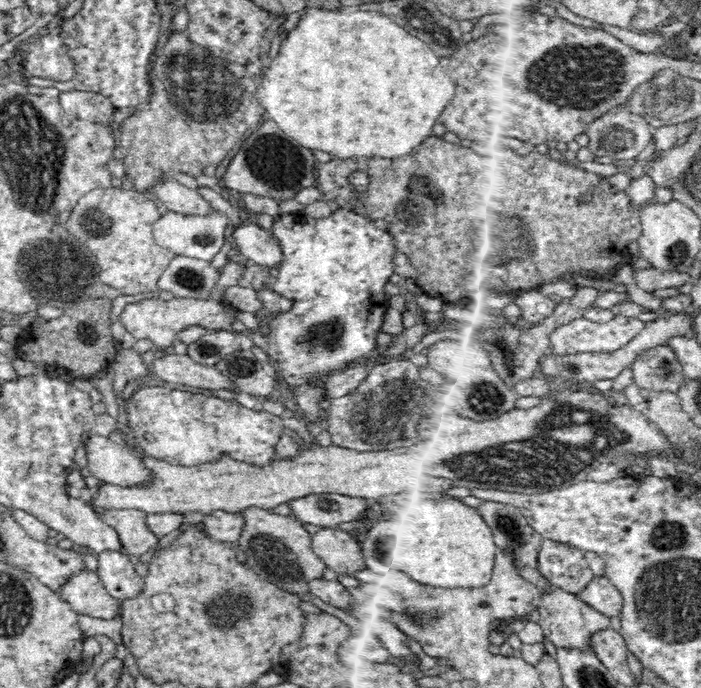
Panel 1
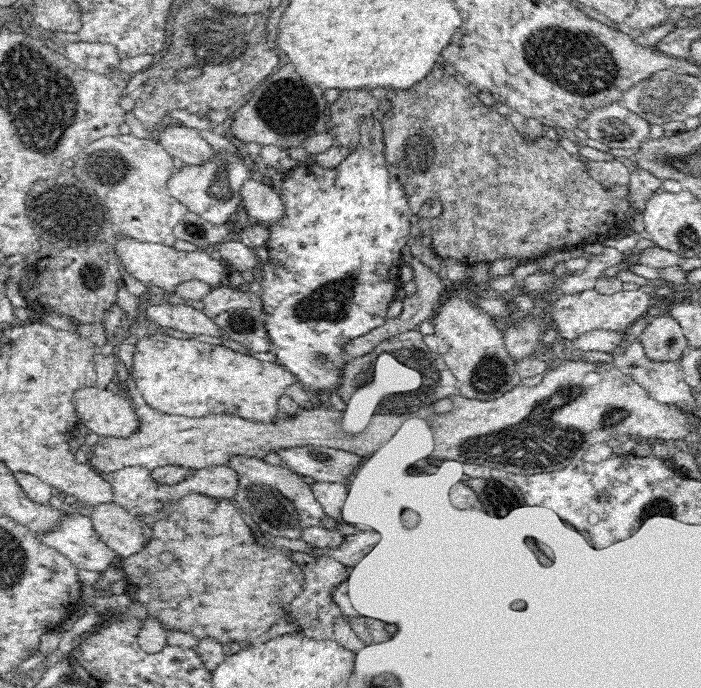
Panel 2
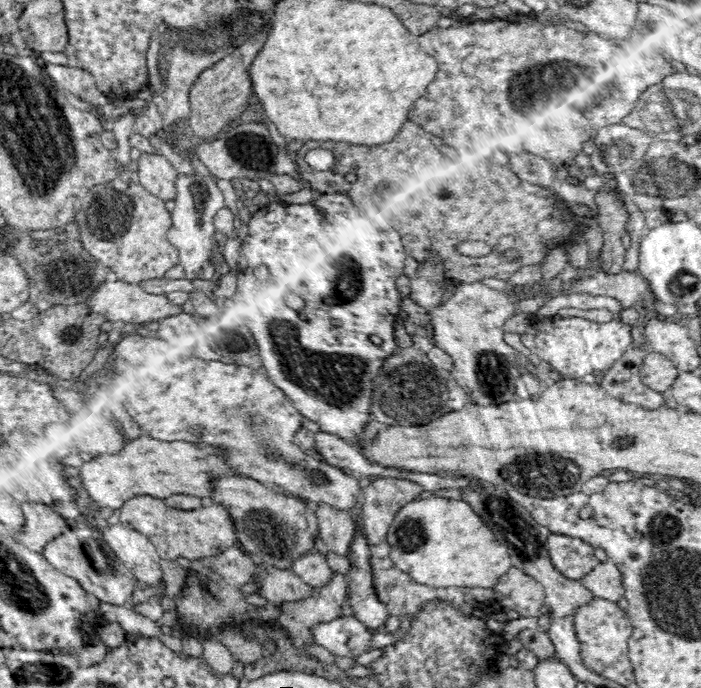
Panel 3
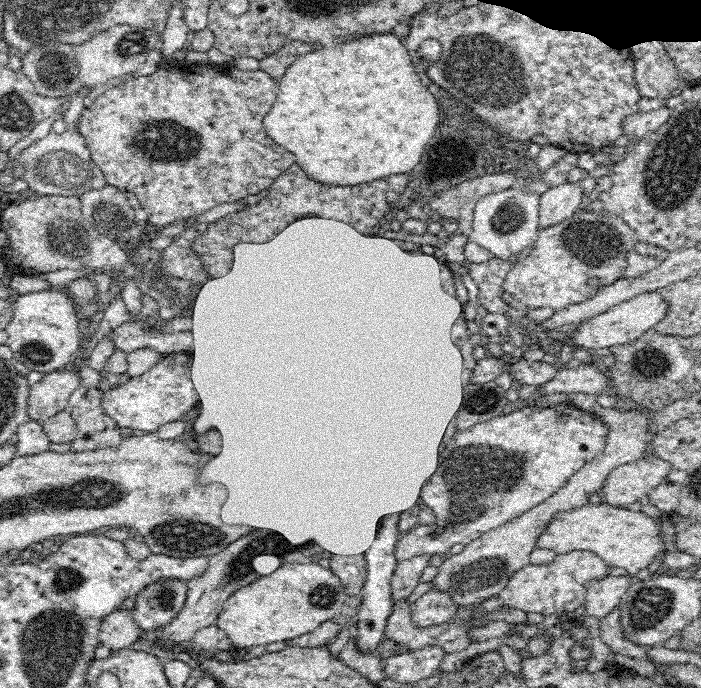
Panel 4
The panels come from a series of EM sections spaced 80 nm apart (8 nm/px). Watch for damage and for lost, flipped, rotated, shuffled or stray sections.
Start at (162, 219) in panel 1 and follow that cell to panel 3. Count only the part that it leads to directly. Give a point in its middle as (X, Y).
(192, 227)

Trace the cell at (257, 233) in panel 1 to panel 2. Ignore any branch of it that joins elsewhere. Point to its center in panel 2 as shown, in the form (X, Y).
(263, 204)

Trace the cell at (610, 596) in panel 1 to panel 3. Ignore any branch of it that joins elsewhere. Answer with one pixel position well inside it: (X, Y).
(606, 584)

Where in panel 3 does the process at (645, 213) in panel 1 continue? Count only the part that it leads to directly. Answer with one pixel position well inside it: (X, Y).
(676, 256)

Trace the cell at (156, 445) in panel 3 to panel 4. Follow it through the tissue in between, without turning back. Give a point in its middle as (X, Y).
(625, 539)

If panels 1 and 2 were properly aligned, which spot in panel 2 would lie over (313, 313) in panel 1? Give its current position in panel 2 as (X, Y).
(321, 279)

